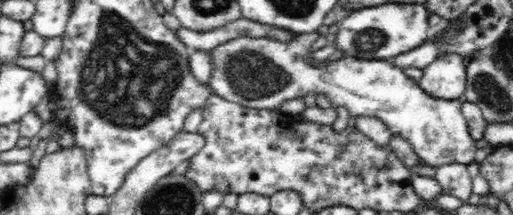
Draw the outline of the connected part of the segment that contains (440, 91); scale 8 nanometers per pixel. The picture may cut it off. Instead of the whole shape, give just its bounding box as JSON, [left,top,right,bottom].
[418,54,466,99]

